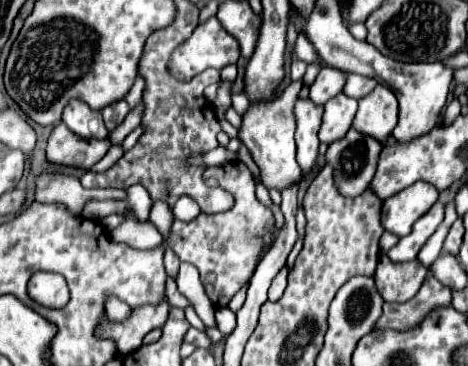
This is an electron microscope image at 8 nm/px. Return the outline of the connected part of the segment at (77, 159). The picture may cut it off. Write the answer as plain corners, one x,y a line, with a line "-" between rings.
60,122
48,138
46,158
50,164
62,164
62,166
90,170
98,160
104,158
108,148
110,148
108,140
78,138
76,134
72,134
66,128
64,122

